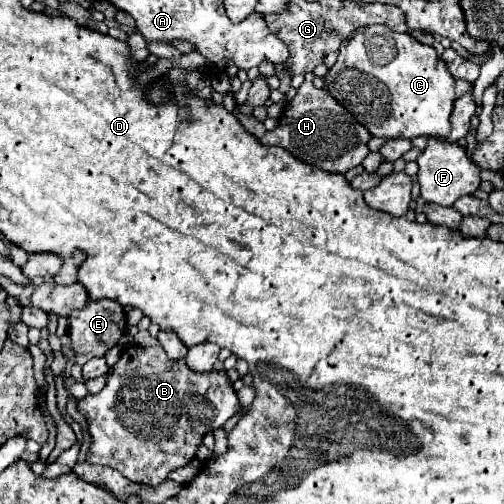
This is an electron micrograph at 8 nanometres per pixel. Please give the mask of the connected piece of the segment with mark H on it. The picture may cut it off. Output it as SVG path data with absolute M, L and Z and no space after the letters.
M313 72L305 74L305 82L297 88L295 98L285 104L279 126L273 132L267 132L261 142L265 146L281 146L301 162L317 166L325 172L345 174L361 164L369 154L367 140L371 134L329 92L315 88L313 78Z

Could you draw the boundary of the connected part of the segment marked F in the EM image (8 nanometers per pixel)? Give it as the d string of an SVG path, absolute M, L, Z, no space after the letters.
M433 138L427 140L425 150L417 158L419 164L419 186L421 186L421 196L427 202L439 204L439 206L453 206L453 202L465 194L473 194L479 184L479 168L467 158L465 148L453 144L453 142L437 142Z

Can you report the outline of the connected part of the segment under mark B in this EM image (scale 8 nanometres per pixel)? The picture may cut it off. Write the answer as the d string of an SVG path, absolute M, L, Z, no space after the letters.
M131 346L123 350L105 388L99 394L89 394L79 400L77 410L89 420L91 446L87 462L115 468L131 482L145 486L159 486L171 470L191 464L207 432L223 428L223 424L237 414L245 414L225 372L211 370L209 374L197 374L185 360L169 360L161 346Z

